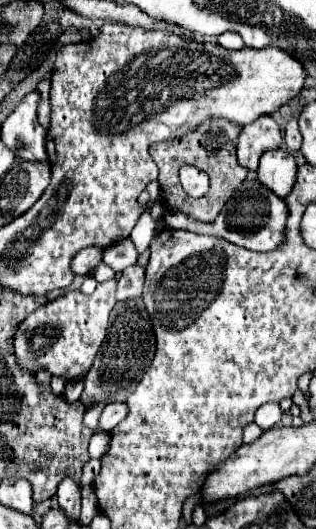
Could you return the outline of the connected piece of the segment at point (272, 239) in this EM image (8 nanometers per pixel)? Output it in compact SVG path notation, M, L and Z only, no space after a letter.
M250 171L246 181L240 185L240 189L236 189L230 201L222 207L222 213L216 217L216 221L212 223L194 221L192 217L186 217L184 213L170 213L170 209L165 210L161 220L170 229L190 231L190 233L200 233L200 235L214 235L234 245L246 247L250 251L274 251L286 239L286 231L284 231L286 217L288 217L288 209L286 209L284 199L270 193L270 189L266 189L256 179L256 173Z

